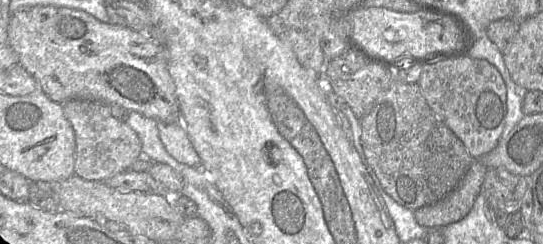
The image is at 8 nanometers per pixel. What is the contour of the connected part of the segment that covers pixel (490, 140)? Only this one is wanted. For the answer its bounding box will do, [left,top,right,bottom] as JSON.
[418,55,506,159]

